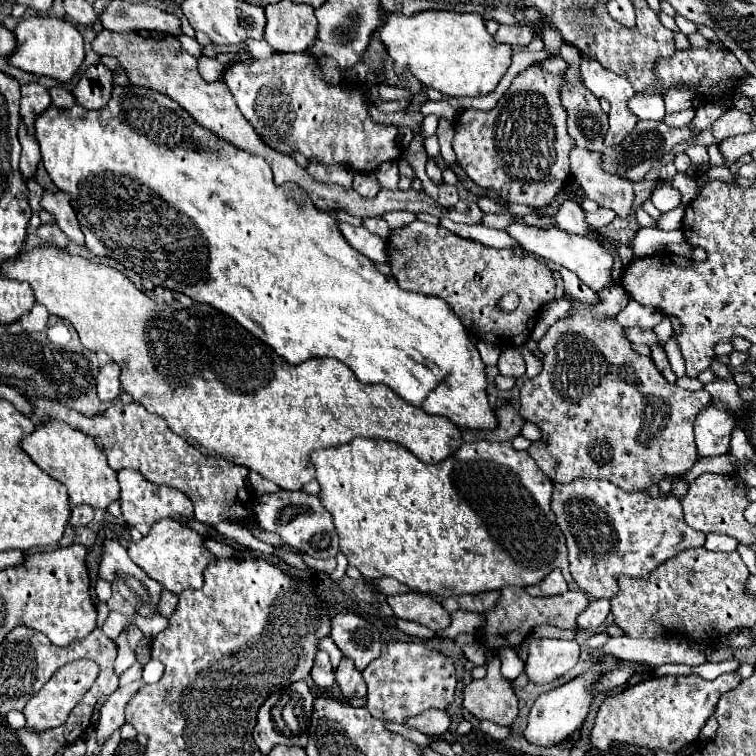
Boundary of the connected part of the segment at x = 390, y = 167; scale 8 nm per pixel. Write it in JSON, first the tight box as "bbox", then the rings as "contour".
{"bbox":[377,161,399,189],"contour":[[[397,161],[395,163],[383,163],[377,171],[377,181],[381,185],[381,189],[397,189],[399,183],[399,173],[397,173]]]}

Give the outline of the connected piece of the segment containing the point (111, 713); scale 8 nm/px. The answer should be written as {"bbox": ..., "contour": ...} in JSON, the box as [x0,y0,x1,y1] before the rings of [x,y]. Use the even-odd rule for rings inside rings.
{"bbox":[97,680,145,745],"contour":[[[143,680],[132,682],[125,687],[119,687],[115,693],[109,695],[109,699],[105,701],[105,705],[101,707],[101,719],[97,725],[97,745],[105,745],[105,741],[111,737],[111,733],[119,727],[125,725],[125,703],[129,701],[131,693],[137,692],[145,685]]]}

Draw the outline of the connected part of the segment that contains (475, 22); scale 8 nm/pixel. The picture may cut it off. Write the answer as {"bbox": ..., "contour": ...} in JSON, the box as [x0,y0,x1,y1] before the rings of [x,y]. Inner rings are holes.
{"bbox":[381,11,511,97],"contour":[[[421,11],[405,17],[393,13],[381,29],[381,41],[395,63],[395,73],[405,67],[427,87],[449,97],[477,97],[495,91],[507,69],[511,67],[511,45],[495,43],[487,33],[483,17],[457,11]]]}

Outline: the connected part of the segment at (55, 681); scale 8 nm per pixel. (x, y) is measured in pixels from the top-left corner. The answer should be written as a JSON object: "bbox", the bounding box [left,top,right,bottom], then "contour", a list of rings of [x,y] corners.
{"bbox":[25,661,97,729],"contour":[[[75,661],[69,663],[65,667],[61,667],[47,685],[43,685],[43,689],[27,703],[25,707],[25,719],[27,719],[27,727],[31,729],[51,729],[57,725],[63,725],[67,715],[71,713],[71,709],[75,707],[75,703],[85,695],[85,691],[93,685],[93,681],[97,679],[97,667],[91,661]]]}

